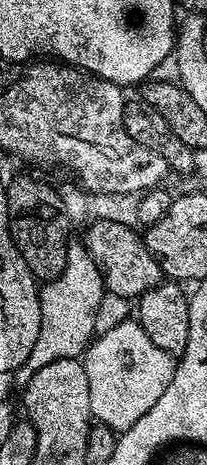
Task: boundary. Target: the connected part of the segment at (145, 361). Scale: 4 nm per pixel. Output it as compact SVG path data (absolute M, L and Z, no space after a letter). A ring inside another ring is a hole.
M71 244L66 251L65 267L53 281L41 286L38 295L42 312L40 335L36 335L36 347L32 347L32 355L28 355L28 359L24 359L17 369L16 377L19 377L19 382L25 383L34 372L53 360L81 358L86 344L95 337L86 349L86 357L81 358L88 375L93 420L109 429L121 431L132 427L140 415L152 411L160 395L164 395L168 383L172 383L176 357L156 347L156 343L148 339L144 327L140 327L134 319L124 320L96 336L96 311L103 292L102 276L87 253L85 244Z

